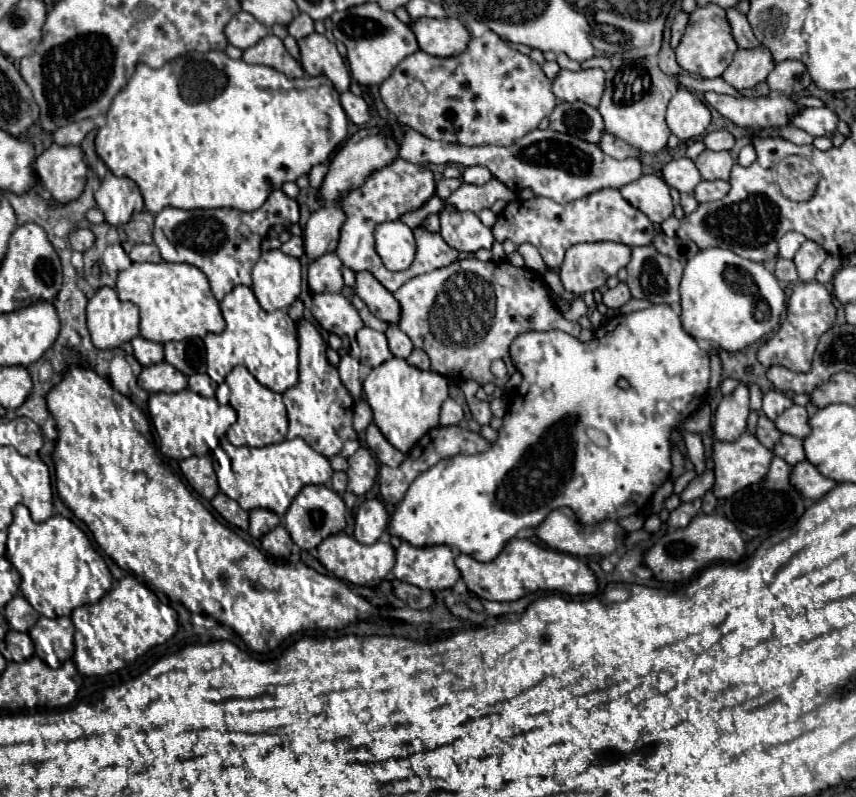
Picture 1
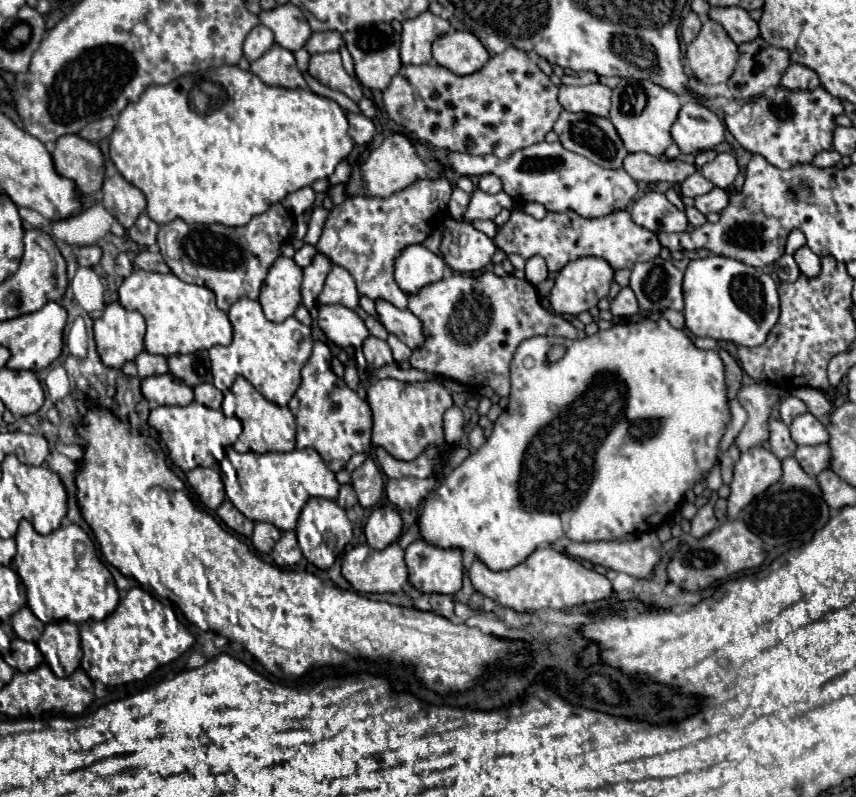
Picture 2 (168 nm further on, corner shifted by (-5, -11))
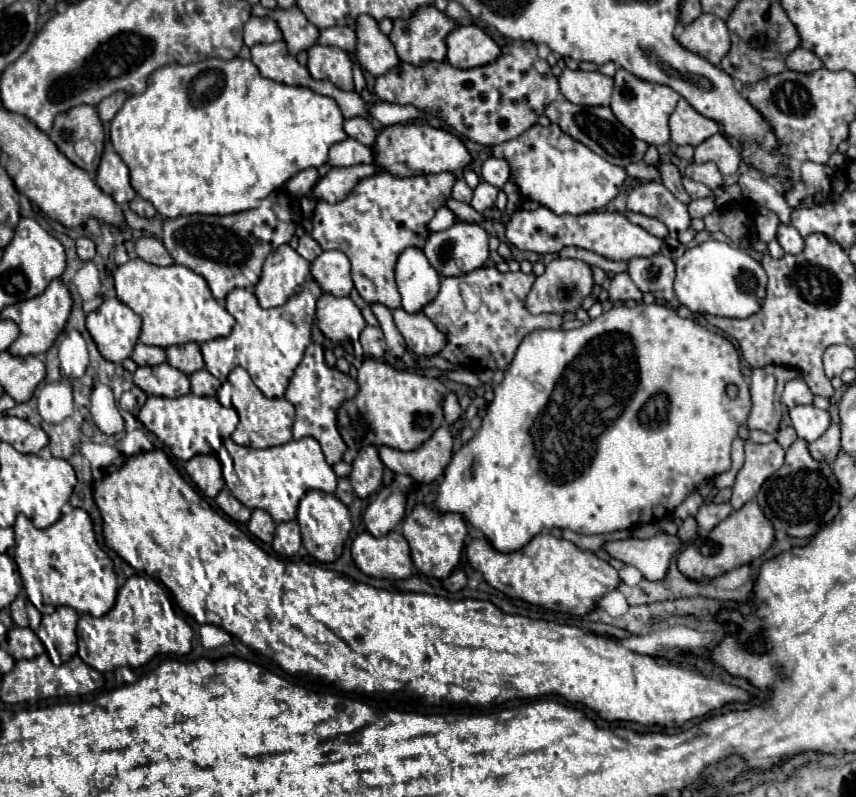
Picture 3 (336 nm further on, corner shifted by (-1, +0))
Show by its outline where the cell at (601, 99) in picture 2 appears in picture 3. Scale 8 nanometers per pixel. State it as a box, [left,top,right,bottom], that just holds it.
[560,69,614,105]

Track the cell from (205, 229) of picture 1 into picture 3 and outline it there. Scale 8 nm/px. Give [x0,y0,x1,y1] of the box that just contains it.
[162,191,296,303]

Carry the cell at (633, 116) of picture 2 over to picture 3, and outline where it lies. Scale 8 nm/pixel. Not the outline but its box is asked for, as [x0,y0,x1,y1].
[610,69,680,145]

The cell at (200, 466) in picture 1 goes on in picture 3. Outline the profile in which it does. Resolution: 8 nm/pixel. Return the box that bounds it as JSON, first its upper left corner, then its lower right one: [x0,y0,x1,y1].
[184,455,224,497]

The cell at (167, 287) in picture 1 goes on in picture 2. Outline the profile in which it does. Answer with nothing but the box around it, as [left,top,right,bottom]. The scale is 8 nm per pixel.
[120,270,232,356]

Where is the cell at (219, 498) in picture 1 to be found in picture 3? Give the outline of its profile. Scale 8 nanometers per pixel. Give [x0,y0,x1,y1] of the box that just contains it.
[216,489,252,523]

